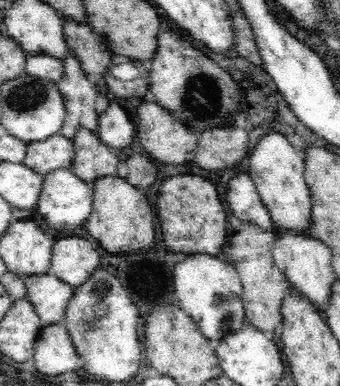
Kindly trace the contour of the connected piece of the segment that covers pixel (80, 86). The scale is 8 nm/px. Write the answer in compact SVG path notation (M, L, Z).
M68 51L60 61L64 64L64 75L60 77L57 86L64 98L66 116L59 134L72 140L80 125L84 129L97 131L99 116L96 97L99 90L97 82L84 73L74 53Z

